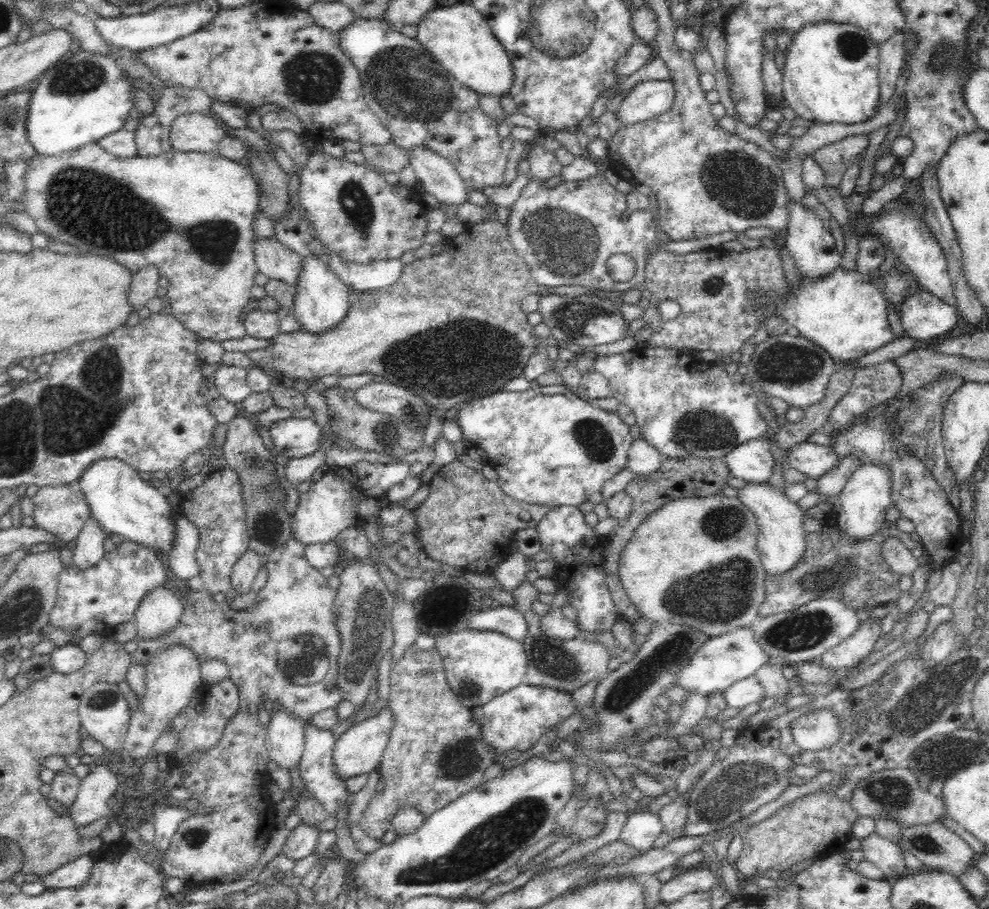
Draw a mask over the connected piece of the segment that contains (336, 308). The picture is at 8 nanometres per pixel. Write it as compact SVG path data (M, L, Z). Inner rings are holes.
M320 255L301 256L300 260L301 270L295 286L293 314L302 325L302 330L323 334L345 318L350 307L350 289L336 277L326 259Z

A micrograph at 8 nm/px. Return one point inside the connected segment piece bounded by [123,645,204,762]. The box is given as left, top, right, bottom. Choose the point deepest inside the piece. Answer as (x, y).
(174, 674)

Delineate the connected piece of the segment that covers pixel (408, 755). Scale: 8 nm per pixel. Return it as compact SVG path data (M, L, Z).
M412 642L408 648L404 648L404 654L400 654L400 658L393 660L389 682L388 703L395 725L378 766L384 779L384 790L375 792L359 822L364 833L376 839L381 839L384 833L393 829L393 820L398 810L413 808L428 817L479 786L485 780L484 773L498 761L496 748L484 741L480 724L473 720L471 707L464 706L450 688L437 647L424 650Z

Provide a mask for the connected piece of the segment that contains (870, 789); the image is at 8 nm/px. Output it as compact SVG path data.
M904 765L892 770L870 773L852 784L852 787L852 797L849 801L852 809L860 817L890 818L903 828L914 824L938 822L940 817L947 813L942 797L935 798L928 789L922 789L917 776Z

